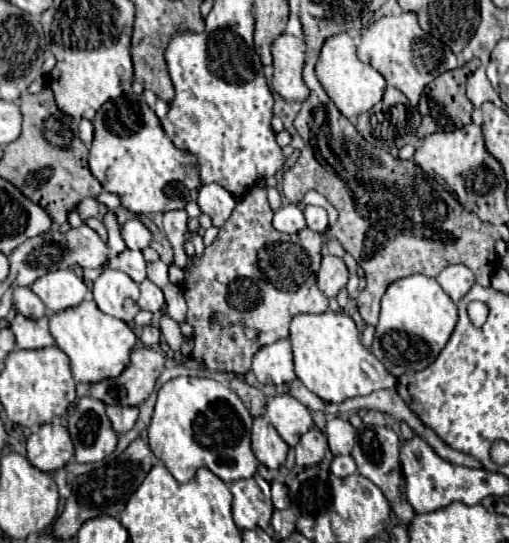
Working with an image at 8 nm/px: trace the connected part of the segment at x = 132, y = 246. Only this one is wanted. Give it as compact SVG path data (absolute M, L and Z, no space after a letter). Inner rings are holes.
M127 220L121 230L121 236L129 250L143 250L151 242L151 232L139 220Z

